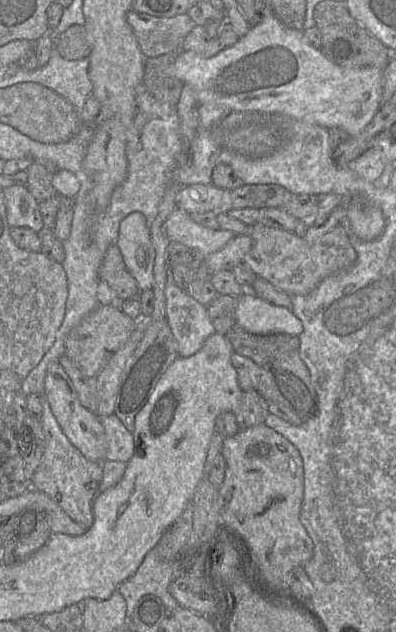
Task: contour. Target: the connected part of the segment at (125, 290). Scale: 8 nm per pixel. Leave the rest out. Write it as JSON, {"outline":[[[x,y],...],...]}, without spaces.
{"outline":[[[117,244],[108,247],[99,268],[99,279],[104,280],[115,292],[119,301],[141,293],[136,279],[128,271]]]}

